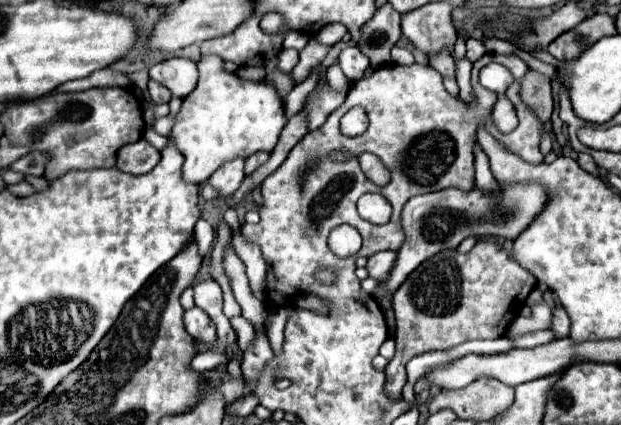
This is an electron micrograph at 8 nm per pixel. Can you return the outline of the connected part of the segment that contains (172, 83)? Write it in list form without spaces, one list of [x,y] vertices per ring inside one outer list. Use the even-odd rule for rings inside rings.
[[[168,58],[150,68],[150,78],[164,84],[174,96],[184,98],[198,82],[198,68],[186,58]]]

